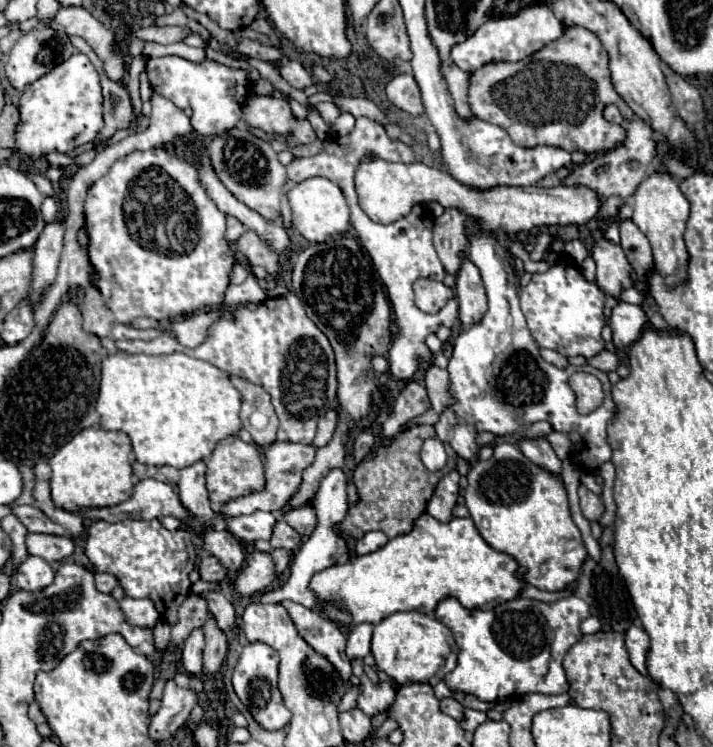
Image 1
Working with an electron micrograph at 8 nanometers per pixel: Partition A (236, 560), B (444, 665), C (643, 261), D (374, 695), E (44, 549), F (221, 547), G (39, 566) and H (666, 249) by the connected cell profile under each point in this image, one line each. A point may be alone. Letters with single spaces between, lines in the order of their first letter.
A F
B
C
D
E
G
H

